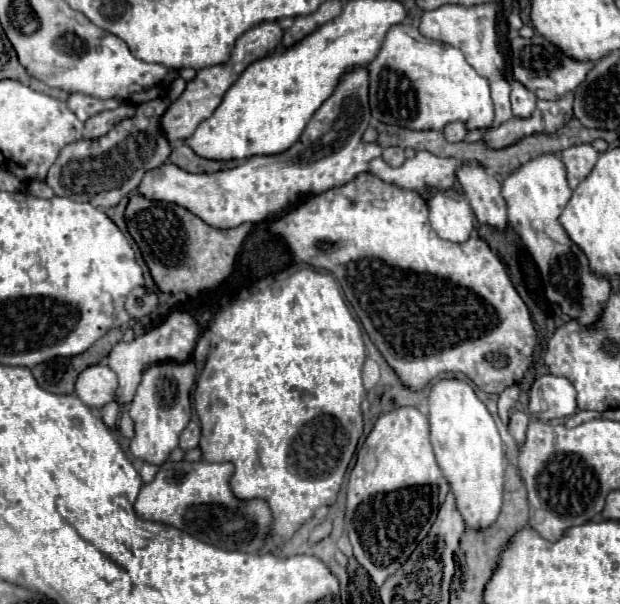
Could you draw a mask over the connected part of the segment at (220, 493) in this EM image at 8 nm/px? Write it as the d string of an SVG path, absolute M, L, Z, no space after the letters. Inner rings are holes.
M178 462L162 464L156 478L144 484L136 502L134 512L152 522L162 522L190 536L224 548L240 552L258 552L264 546L264 538L270 534L272 512L264 500L238 500L230 490L232 464L208 464L208 462Z

